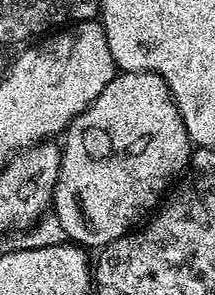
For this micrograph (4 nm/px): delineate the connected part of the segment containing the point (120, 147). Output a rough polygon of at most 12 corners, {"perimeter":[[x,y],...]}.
{"perimeter":[[124,70],[68,124],[53,216],[102,248],[191,161],[161,75]]}

